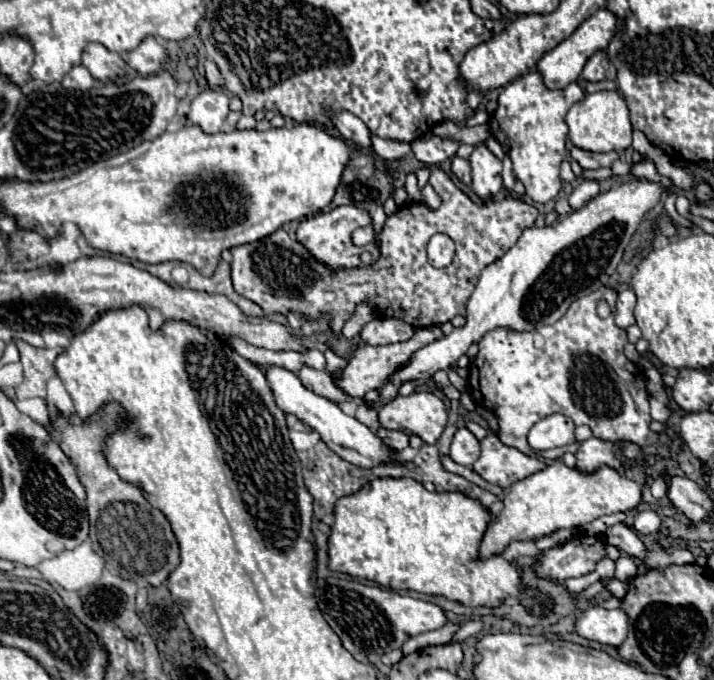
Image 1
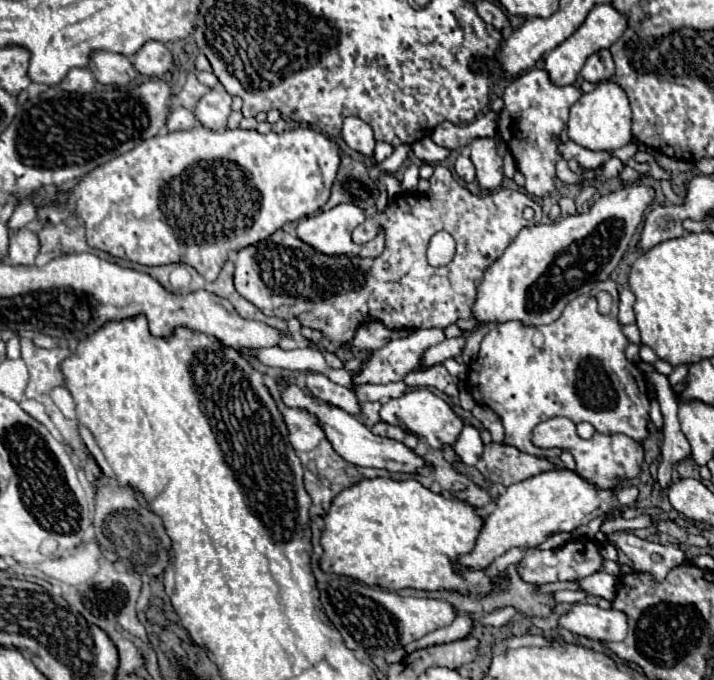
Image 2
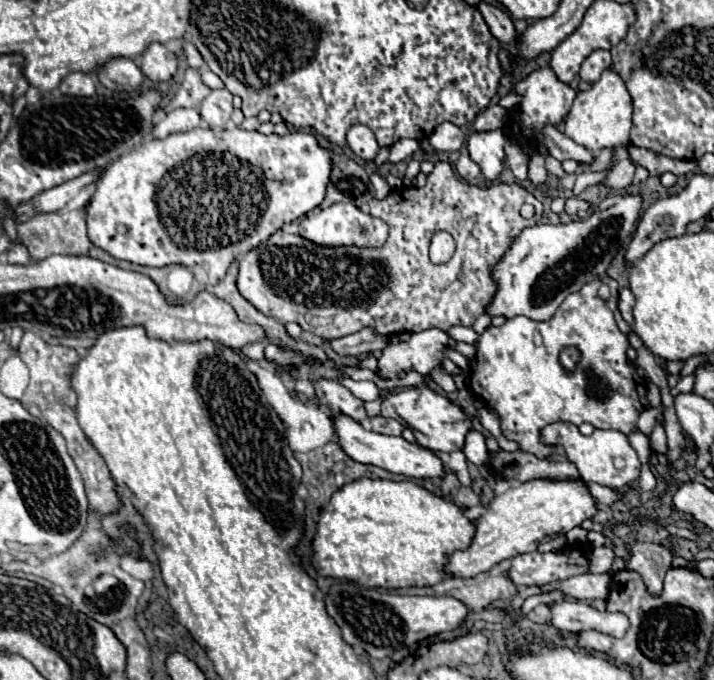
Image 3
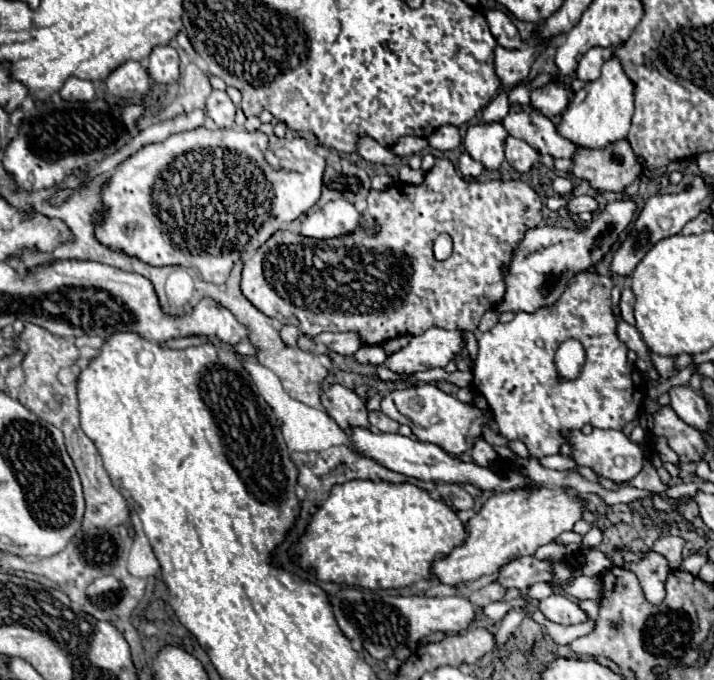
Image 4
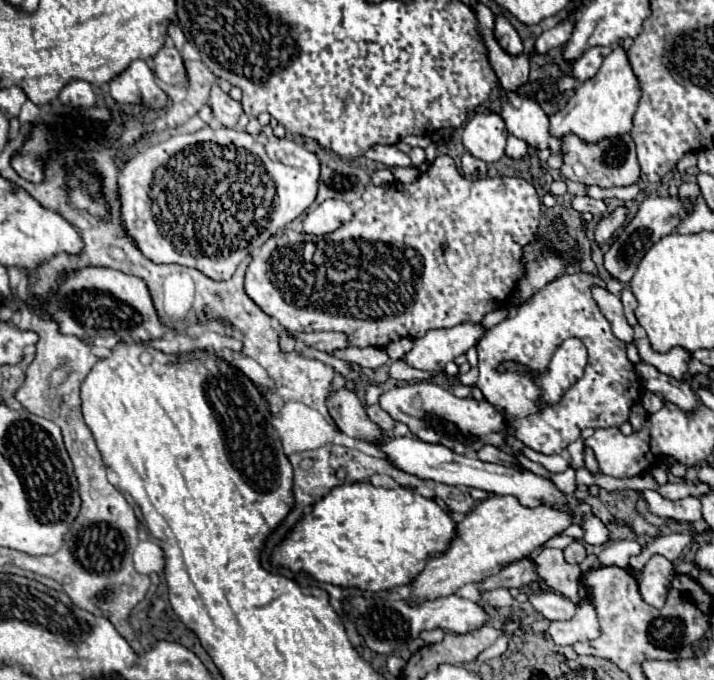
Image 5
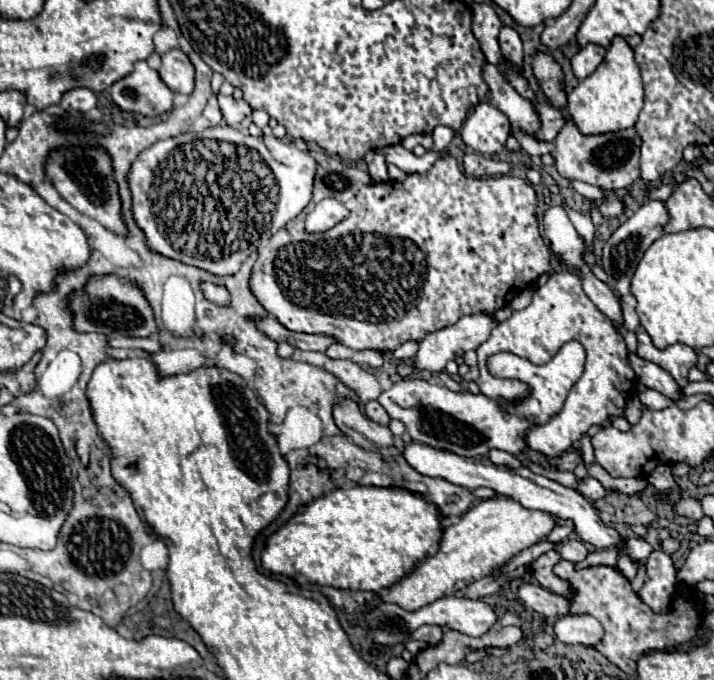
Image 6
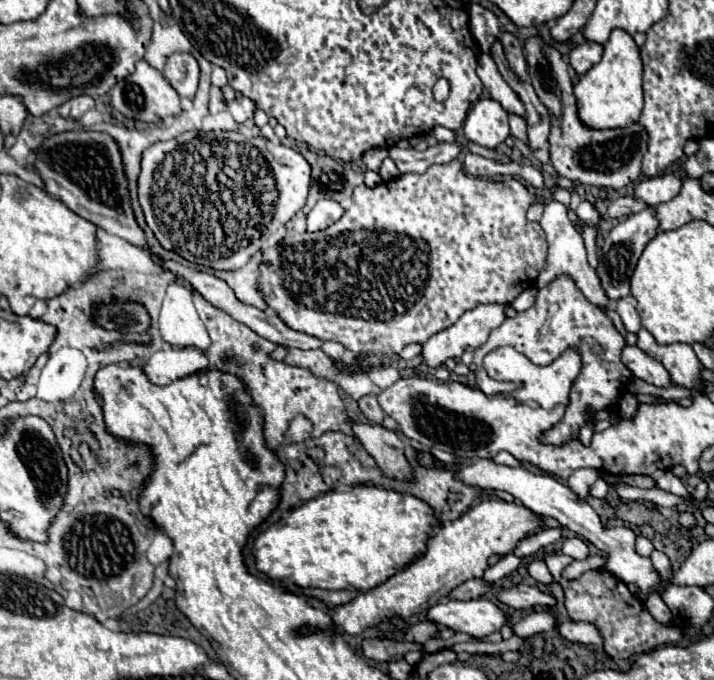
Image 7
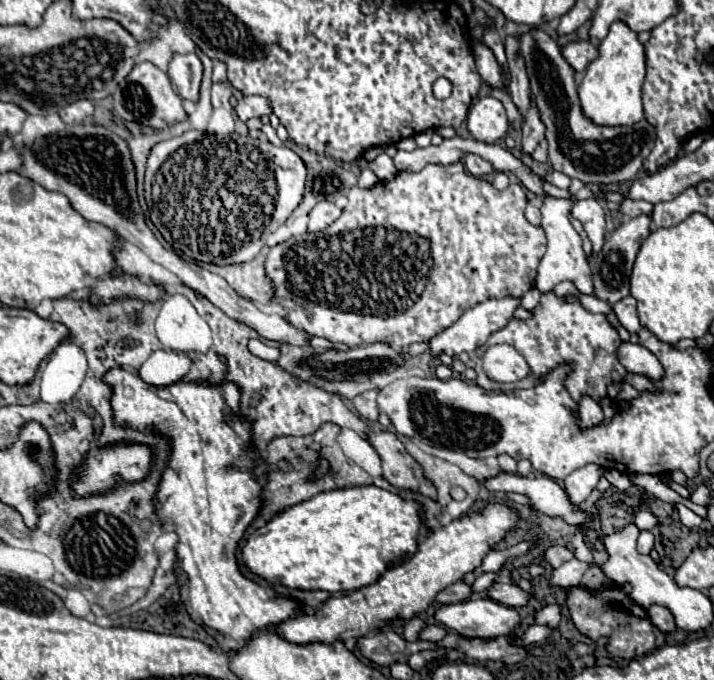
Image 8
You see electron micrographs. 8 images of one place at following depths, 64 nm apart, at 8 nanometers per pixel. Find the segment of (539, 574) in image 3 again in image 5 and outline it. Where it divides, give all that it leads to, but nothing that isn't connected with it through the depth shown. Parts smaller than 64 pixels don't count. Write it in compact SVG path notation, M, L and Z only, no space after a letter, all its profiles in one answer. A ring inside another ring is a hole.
M520 558L518 562L508 564L502 568L498 574L486 578L482 582L482 590L492 590L492 588L528 588L532 582L540 582L538 576L538 566L532 558Z

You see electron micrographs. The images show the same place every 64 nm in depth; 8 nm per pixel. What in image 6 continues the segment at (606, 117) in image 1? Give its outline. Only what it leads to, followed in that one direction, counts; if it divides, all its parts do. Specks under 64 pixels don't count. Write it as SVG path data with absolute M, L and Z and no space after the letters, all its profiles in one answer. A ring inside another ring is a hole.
M620 36L614 38L614 42L608 48L608 54L604 56L604 62L596 68L596 72L590 74L586 80L582 80L572 90L572 94L568 96L568 104L564 108L560 108L560 110L552 108L552 106L546 106L546 104L538 104L536 96L528 88L526 78L512 72L506 64L500 66L500 72L518 90L518 94L522 94L524 98L530 98L536 104L536 110L538 110L538 114L542 118L542 138L546 142L552 142L558 136L558 132L564 128L566 120L572 120L582 134L596 136L596 134L608 134L608 132L618 132L618 130L632 128L634 122L638 120L640 110L642 110L644 86L642 86L640 70L638 70L638 64L634 62L632 48Z

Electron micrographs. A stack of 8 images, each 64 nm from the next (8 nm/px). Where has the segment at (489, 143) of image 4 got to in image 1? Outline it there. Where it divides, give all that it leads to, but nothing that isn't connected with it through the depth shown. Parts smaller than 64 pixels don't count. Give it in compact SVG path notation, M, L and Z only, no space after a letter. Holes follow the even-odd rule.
M478 146L472 156L472 190L478 198L488 200L502 190L502 162L484 146Z

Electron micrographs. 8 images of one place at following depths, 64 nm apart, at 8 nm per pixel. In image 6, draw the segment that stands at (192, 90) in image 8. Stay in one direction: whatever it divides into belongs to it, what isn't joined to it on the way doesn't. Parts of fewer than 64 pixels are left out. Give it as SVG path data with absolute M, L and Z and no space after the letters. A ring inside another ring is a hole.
M168 50L162 56L162 66L158 70L162 82L172 92L190 94L194 88L194 66L190 64L188 56L182 50Z

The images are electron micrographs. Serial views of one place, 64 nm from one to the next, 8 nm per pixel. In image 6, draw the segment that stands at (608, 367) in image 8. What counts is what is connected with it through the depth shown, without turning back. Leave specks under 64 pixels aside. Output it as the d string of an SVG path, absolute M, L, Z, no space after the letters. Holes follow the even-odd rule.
M552 272L550 278L534 290L532 302L524 310L512 312L512 316L500 322L492 330L490 338L476 348L480 368L480 378L476 380L476 384L480 386L480 392L494 400L500 398L506 402L518 402L530 394L530 386L520 380L492 376L486 368L488 356L496 352L512 352L520 358L530 360L532 364L546 364L568 340L578 340L586 348L584 374L572 386L562 410L554 414L546 424L528 428L524 436L526 444L532 450L548 458L554 458L572 448L590 426L606 426L610 424L612 416L624 416L626 396L630 396L636 386L636 374L628 362L624 338L618 334L612 322L594 306L594 302L590 302L586 292L582 290L582 278L578 274Z

